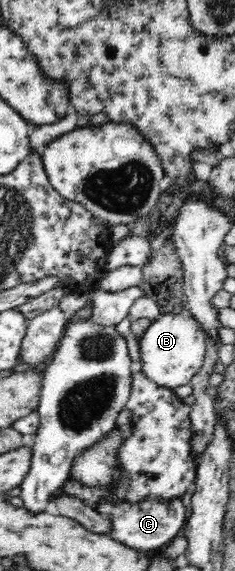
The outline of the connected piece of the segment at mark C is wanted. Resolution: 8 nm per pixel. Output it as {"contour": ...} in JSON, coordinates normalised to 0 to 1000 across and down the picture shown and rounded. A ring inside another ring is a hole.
{"contour":[[[770,874],[728,876],[723,879],[609,876],[579,883],[438,879],[409,888],[409,893],[481,918],[481,933],[468,933],[468,939],[489,947],[515,949],[557,961],[630,967],[694,961],[740,940],[774,937],[800,912],[796,891]]]}

